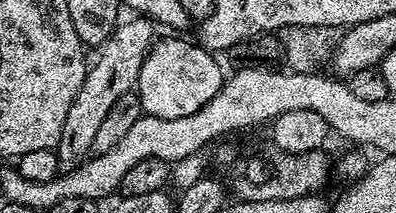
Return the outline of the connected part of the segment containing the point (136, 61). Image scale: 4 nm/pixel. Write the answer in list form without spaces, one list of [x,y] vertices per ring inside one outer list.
[[[132,16],[129,22],[121,21],[112,35],[99,47],[96,63],[88,68],[88,75],[82,80],[82,88],[78,88],[78,96],[74,104],[70,104],[70,113],[66,115],[66,124],[62,124],[62,136],[56,145],[56,159],[60,165],[60,174],[68,174],[76,170],[92,154],[94,136],[102,120],[114,108],[116,101],[122,96],[133,93],[136,89],[138,72],[146,60],[148,50],[154,41],[153,23],[144,16]]]

